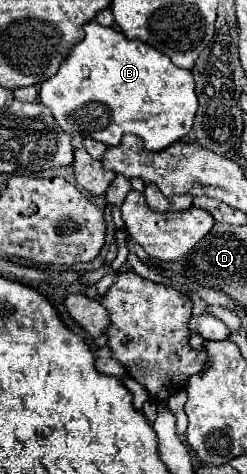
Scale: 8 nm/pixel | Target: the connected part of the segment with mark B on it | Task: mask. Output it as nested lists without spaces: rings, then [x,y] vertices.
[[[91,20],[83,26],[83,30],[85,38],[69,52],[69,56],[59,66],[57,74],[39,86],[39,102],[51,110],[55,122],[69,136],[93,138],[105,142],[107,146],[117,146],[123,134],[127,132],[143,138],[147,150],[163,150],[179,138],[183,138],[191,130],[197,112],[193,74],[185,68],[175,66],[159,50],[147,46],[141,40],[129,40],[115,28],[107,28]]]

